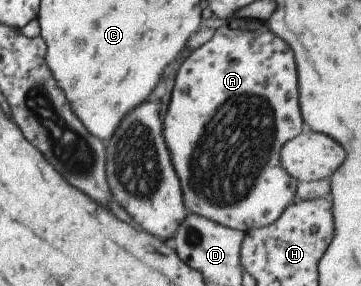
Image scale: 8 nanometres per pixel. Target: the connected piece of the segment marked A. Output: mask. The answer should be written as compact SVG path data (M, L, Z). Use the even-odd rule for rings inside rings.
M233 16L215 30L215 34L209 42L191 52L191 56L181 64L173 86L175 88L173 88L173 94L171 94L171 100L169 100L169 110L166 112L167 116L163 118L163 136L165 144L169 148L169 154L171 154L172 165L178 174L182 186L186 208L189 208L190 213L204 216L217 224L222 224L244 233L249 232L249 230L259 230L273 224L287 210L287 206L291 206L296 200L295 193L299 183L297 179L291 178L283 170L280 156L283 145L287 144L292 138L299 136L303 130L301 108L299 108L299 80L297 80L297 68L295 68L295 60L293 60L293 50L279 36L275 36L263 21Z

